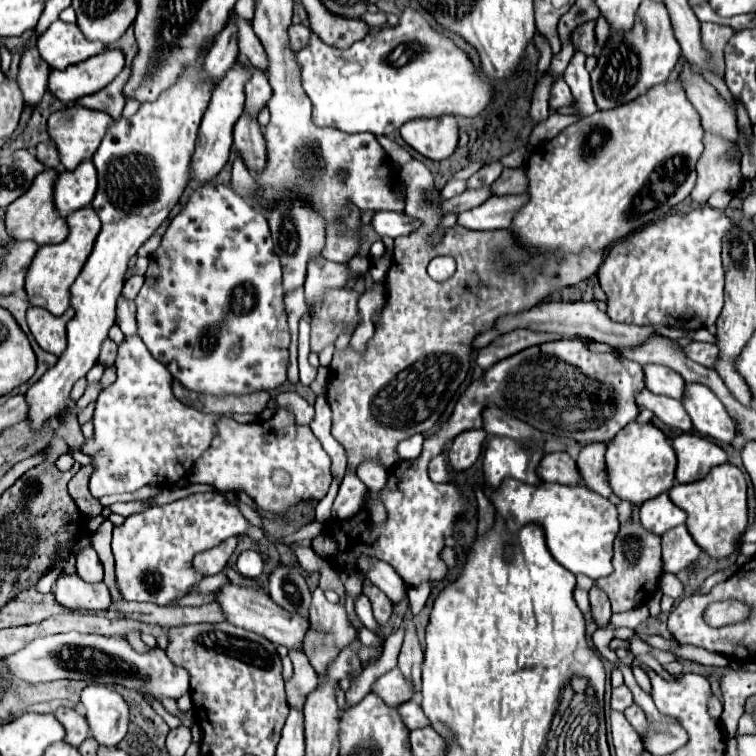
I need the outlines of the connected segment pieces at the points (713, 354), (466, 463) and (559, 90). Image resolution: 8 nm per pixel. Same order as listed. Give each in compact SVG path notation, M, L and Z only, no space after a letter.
M691 342L689 346L683 348L683 354L691 356L693 362L703 364L705 368L713 368L719 360L719 348L705 342Z
M465 430L459 436L455 436L447 450L447 462L451 472L459 474L471 468L483 450L485 438L487 432L483 430Z
M557 78L557 82L555 82L553 88L551 88L549 106L557 110L557 108L561 108L561 106L571 106L573 100L575 100L575 98L573 98L573 94L571 94L567 82L565 82L563 78Z

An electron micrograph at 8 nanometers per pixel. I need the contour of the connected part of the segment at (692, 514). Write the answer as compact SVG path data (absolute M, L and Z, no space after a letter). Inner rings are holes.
M715 466L703 480L691 484L675 484L669 490L669 496L689 514L685 526L703 552L715 560L729 558L737 552L739 540L747 528L747 482L737 466Z

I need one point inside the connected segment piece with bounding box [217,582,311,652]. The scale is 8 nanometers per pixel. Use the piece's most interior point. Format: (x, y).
(253, 610)

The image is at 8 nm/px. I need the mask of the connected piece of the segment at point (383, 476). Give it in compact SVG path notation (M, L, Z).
M367 462L357 468L357 476L367 484L373 494L379 494L387 484L387 470L377 462Z

